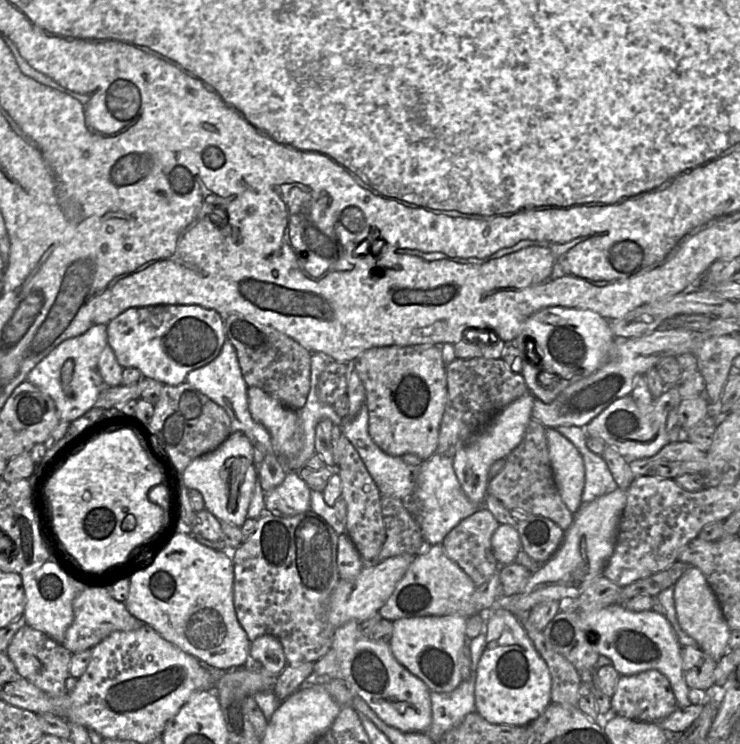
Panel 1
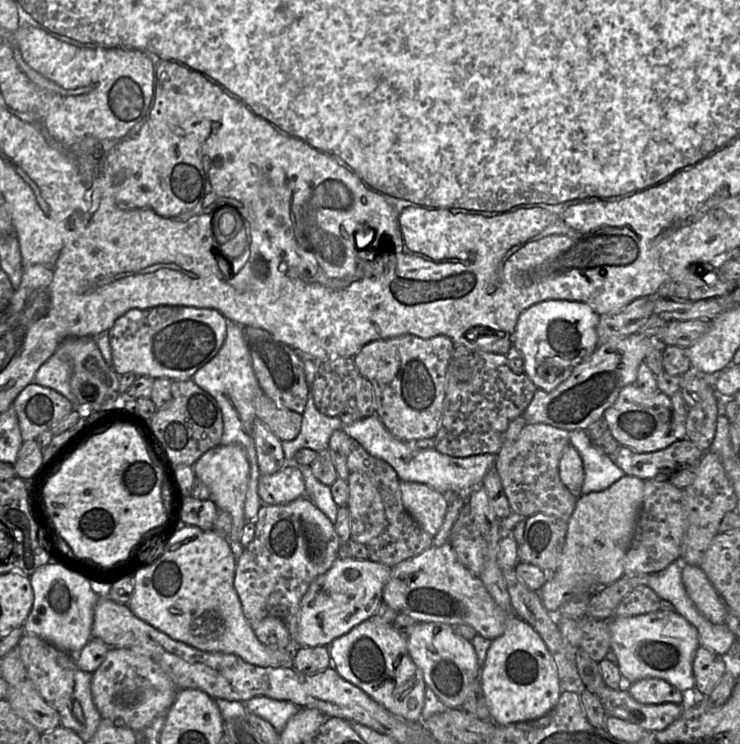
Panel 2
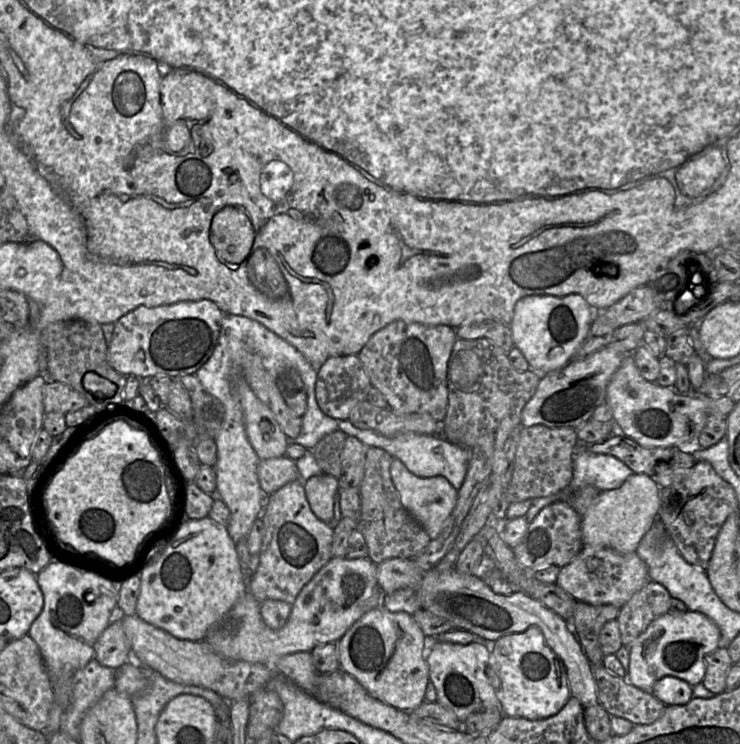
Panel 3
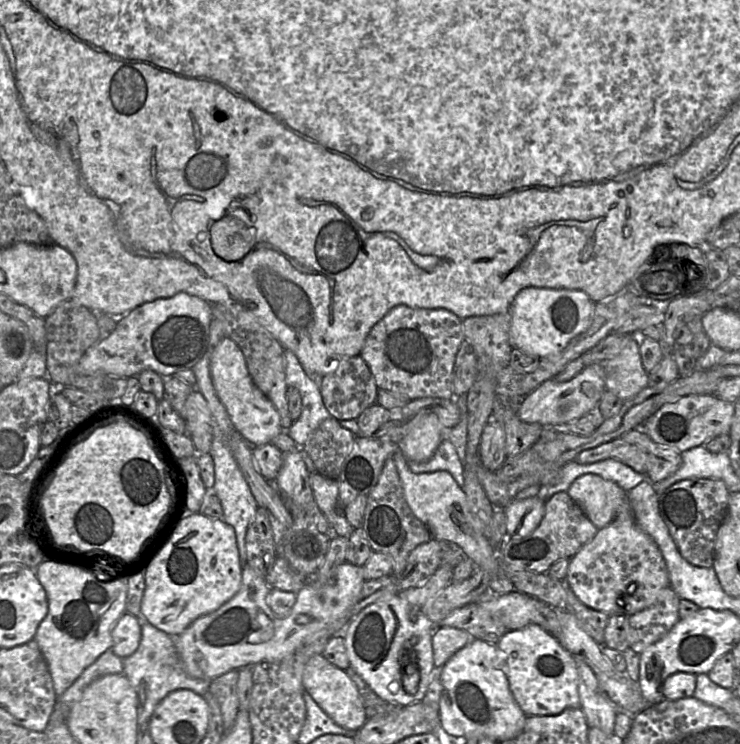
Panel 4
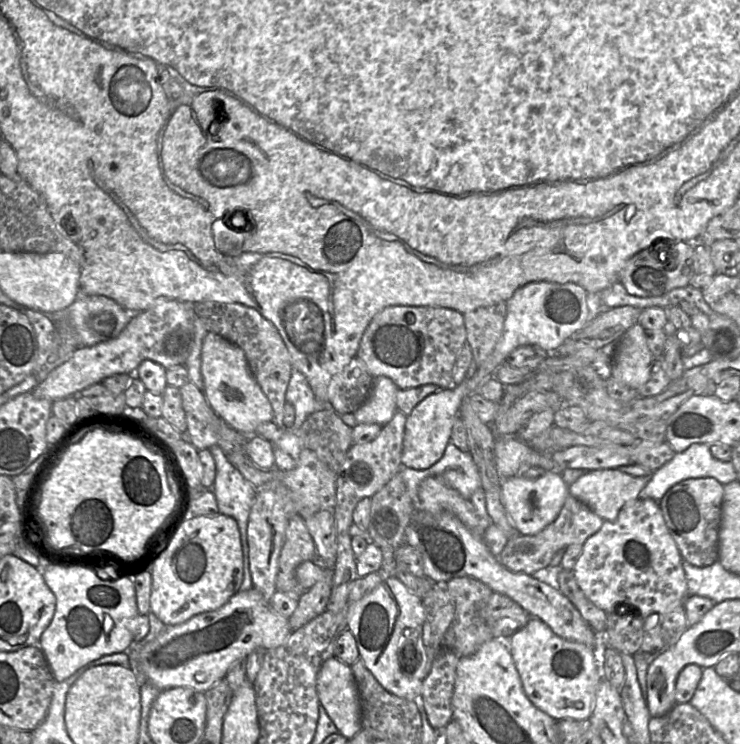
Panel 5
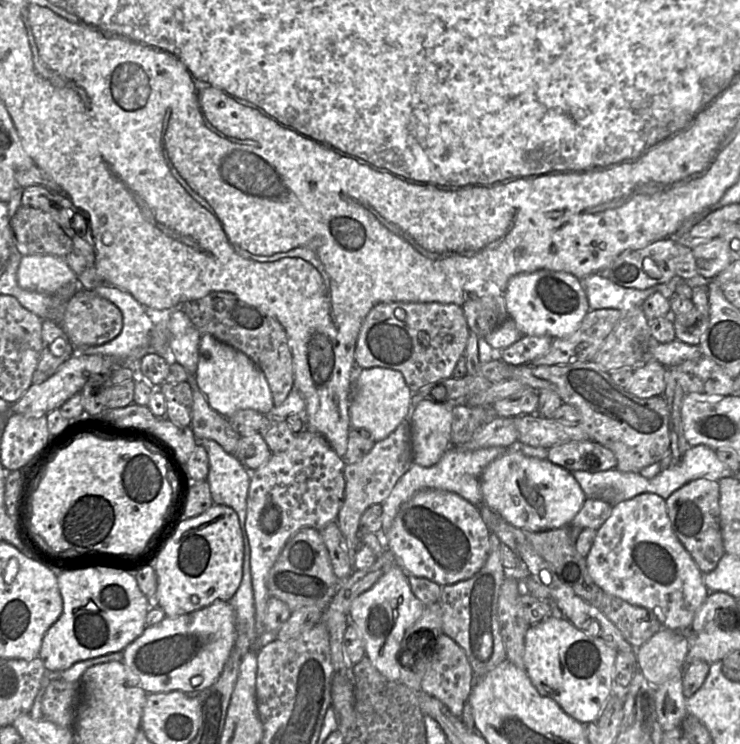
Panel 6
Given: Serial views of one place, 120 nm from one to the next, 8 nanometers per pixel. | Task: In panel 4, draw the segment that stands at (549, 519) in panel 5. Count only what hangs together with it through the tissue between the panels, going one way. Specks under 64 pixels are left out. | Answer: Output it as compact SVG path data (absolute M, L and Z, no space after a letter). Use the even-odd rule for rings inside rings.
M537 496L523 500L513 499L505 507L508 536L523 537L532 533L543 519L545 502Z

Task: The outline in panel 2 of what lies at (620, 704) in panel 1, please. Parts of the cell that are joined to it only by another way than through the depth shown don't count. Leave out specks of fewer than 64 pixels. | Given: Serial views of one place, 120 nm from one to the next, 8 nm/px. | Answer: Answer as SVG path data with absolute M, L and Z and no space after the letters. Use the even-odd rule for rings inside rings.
M645 678L631 683L628 693L643 704L681 704L683 694L676 687L660 678Z

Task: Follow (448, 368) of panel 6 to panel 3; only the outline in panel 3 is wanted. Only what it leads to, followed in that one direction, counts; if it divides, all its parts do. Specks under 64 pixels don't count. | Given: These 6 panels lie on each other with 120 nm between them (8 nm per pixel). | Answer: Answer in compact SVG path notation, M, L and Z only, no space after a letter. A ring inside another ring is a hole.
M395 320L374 333L357 356L370 378L371 386L383 394L389 409L405 415L427 413L442 423L449 403L448 364L457 338L456 331L451 326L428 326Z

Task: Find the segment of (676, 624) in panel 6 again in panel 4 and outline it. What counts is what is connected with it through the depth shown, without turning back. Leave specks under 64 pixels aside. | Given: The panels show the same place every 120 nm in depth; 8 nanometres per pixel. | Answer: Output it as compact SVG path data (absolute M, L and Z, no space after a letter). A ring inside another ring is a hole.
M627 501L618 516L570 559L565 583L587 607L612 615L632 615L652 606L660 590L670 587L662 553L634 519Z

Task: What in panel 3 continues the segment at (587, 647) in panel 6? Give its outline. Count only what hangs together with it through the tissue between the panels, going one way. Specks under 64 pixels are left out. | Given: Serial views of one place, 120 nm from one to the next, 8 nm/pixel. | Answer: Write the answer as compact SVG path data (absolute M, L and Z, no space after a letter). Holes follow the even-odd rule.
M529 627L522 633L513 633L496 640L492 645L489 665L500 679L497 698L506 717L528 720L546 719L557 714L571 697L566 668L561 658L549 647L544 635L537 627Z

